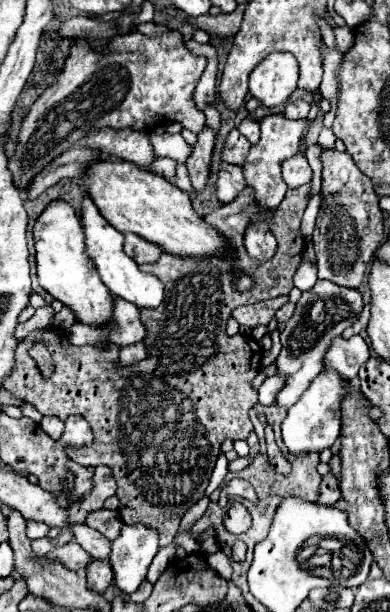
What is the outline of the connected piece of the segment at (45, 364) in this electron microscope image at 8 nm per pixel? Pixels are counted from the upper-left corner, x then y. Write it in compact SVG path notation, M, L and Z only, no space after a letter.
M36 340L36 342L32 344L32 348L28 350L28 354L30 354L32 360L36 362L36 366L38 366L38 370L40 370L42 376L52 376L52 372L54 372L52 356L50 356L50 352L46 350L46 344L44 344L42 340Z

